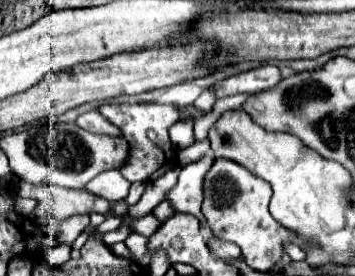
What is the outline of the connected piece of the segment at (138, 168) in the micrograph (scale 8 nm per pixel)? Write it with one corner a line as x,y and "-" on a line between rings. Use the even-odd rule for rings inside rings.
107,103
107,105
99,107
99,113
107,121
117,125
123,131
125,141
129,143
129,159
119,169
121,175
127,181
131,181
131,183
135,183
135,181
151,183
175,165
177,153
175,153
171,139
169,139
169,127
179,119
179,107
177,105
161,105
161,103
143,103
143,105
123,103
123,105
119,105
119,103

